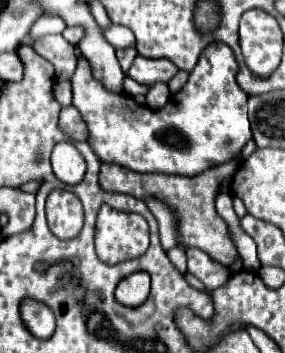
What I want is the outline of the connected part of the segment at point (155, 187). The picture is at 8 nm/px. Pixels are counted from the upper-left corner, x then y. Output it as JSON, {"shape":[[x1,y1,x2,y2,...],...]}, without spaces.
{"shape":[[231,160,221,166,213,166,213,168,205,170,205,174,197,174,197,178,181,178,181,176,173,176,173,174,137,174,137,172,119,168,119,166,101,166,99,180,101,180,103,190,131,194,139,200,147,200,149,196,153,196,153,198,165,202,175,216,177,244,181,248,199,248,199,250,207,252,213,260,221,262,223,266,229,266,239,254,229,238,225,220,215,210,215,198,221,192,221,188,225,186,225,182,229,182,233,178,233,174,237,172,237,166,239,164,235,160]]}

